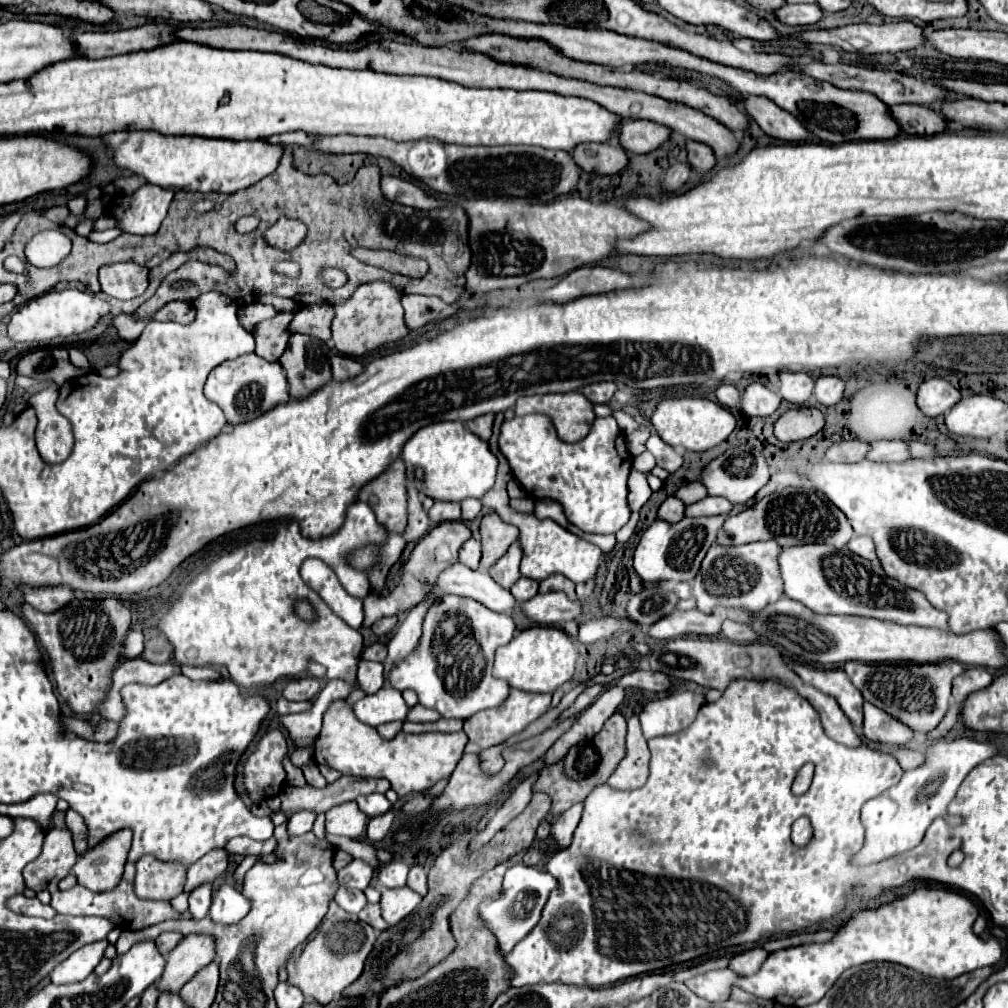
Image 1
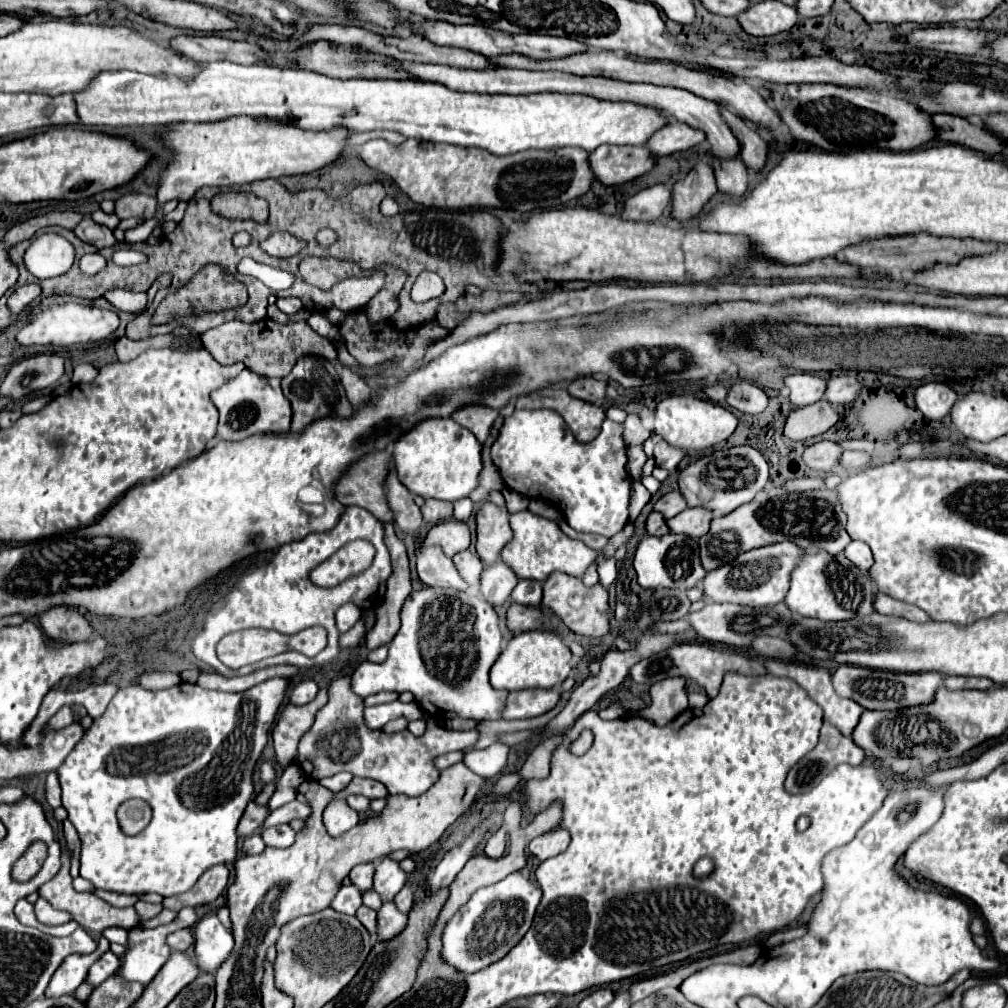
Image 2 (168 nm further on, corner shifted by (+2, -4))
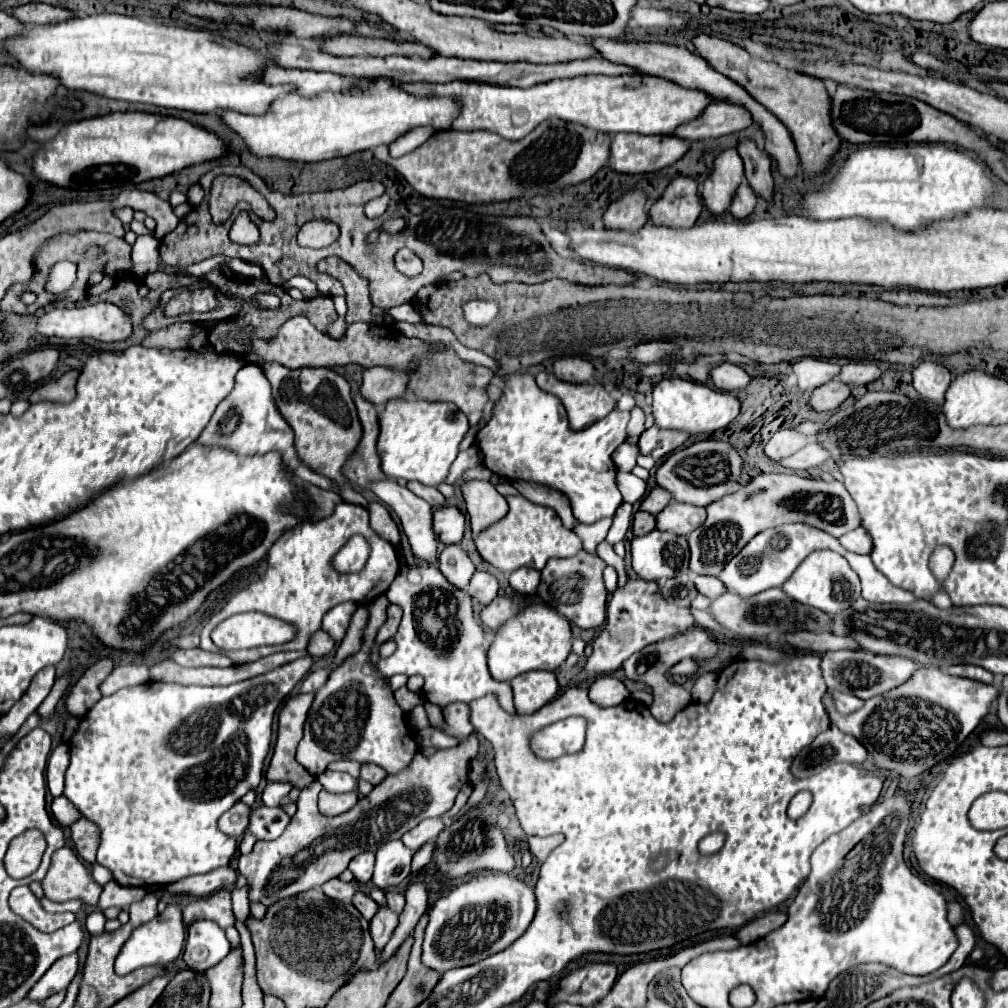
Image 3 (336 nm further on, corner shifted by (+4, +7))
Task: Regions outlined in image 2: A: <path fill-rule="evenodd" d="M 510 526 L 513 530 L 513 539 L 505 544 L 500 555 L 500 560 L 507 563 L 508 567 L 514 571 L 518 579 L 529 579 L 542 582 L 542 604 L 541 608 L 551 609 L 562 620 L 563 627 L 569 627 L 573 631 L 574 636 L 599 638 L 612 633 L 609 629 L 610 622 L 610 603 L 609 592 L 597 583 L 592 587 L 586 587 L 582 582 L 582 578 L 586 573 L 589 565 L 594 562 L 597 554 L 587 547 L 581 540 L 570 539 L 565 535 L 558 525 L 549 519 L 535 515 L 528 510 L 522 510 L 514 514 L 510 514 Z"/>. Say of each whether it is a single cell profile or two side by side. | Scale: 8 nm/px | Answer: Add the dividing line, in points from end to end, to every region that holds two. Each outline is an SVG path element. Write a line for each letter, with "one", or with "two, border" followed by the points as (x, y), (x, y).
A: two, border (581, 579), (566, 572), (554, 570), (542, 582)

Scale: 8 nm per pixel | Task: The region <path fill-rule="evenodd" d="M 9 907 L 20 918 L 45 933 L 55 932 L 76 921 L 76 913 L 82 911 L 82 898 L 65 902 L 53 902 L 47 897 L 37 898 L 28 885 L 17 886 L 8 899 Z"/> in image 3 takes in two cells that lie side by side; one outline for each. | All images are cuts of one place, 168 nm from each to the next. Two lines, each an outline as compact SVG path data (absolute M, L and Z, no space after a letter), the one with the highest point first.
M28 885L15 887L8 903L17 916L45 933L55 932L77 920L76 913L70 911L53 913L46 910Z
M43 897L41 899L41 904L46 908L46 910L51 911L53 913L63 911L77 913L82 911L82 908L84 907L82 898L73 898L71 900L66 900L65 902L53 902L47 897Z

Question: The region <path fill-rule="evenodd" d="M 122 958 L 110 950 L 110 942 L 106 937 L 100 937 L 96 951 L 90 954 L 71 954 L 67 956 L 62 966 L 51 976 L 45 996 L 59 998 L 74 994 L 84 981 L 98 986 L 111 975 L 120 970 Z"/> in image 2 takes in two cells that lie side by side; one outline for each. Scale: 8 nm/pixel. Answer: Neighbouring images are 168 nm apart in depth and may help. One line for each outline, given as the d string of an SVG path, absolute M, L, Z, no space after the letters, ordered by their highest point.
M102 936L98 941L96 951L93 953L67 956L62 966L59 966L54 975L51 976L44 997L59 998L74 994L76 989L87 980L91 966L109 950L110 942Z
M109 950L91 966L86 981L91 982L93 986L101 985L103 981L120 970L120 964L122 964L122 958Z

